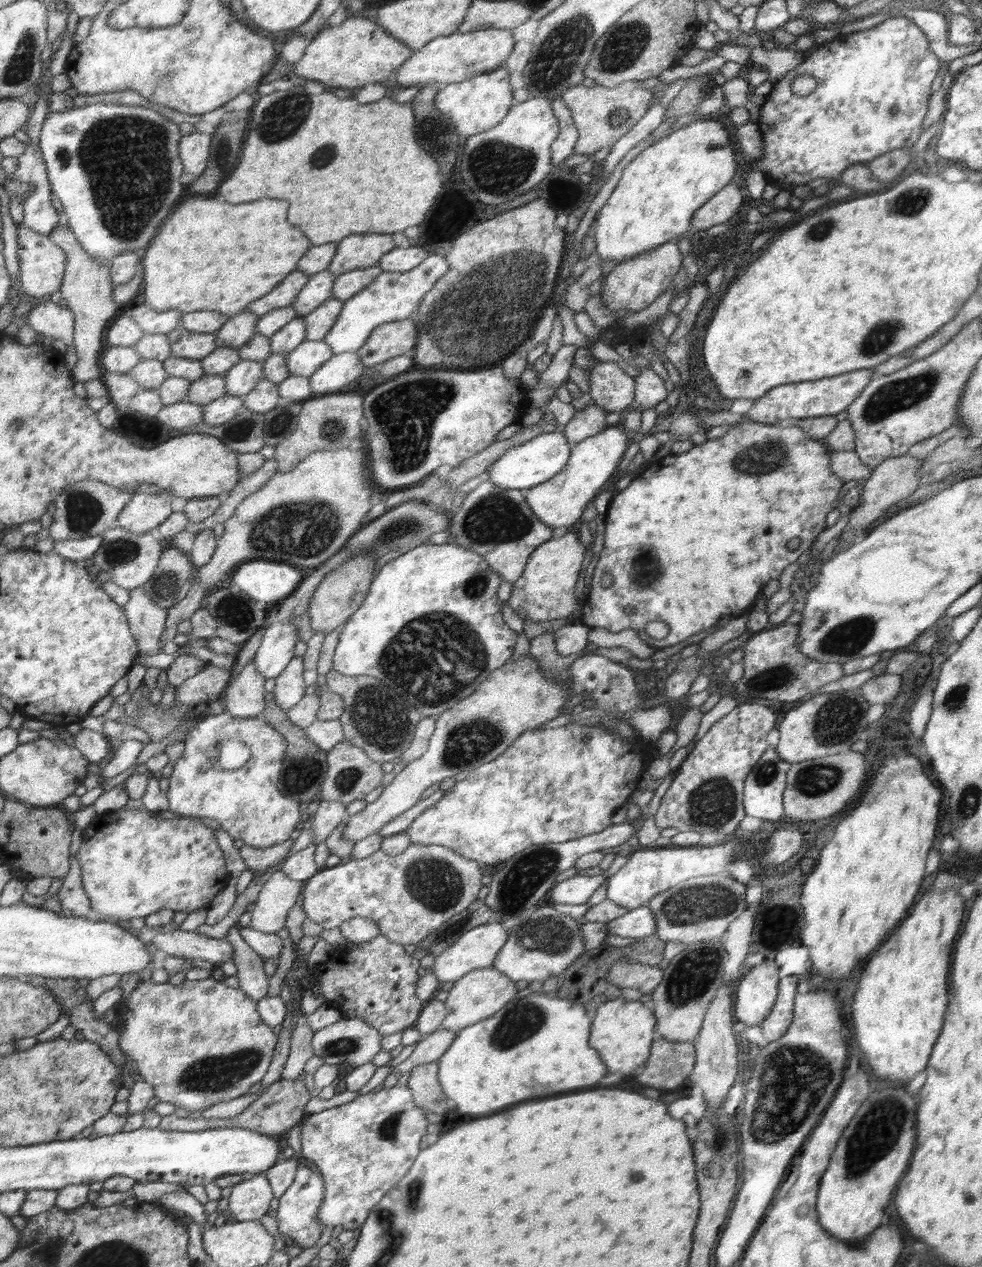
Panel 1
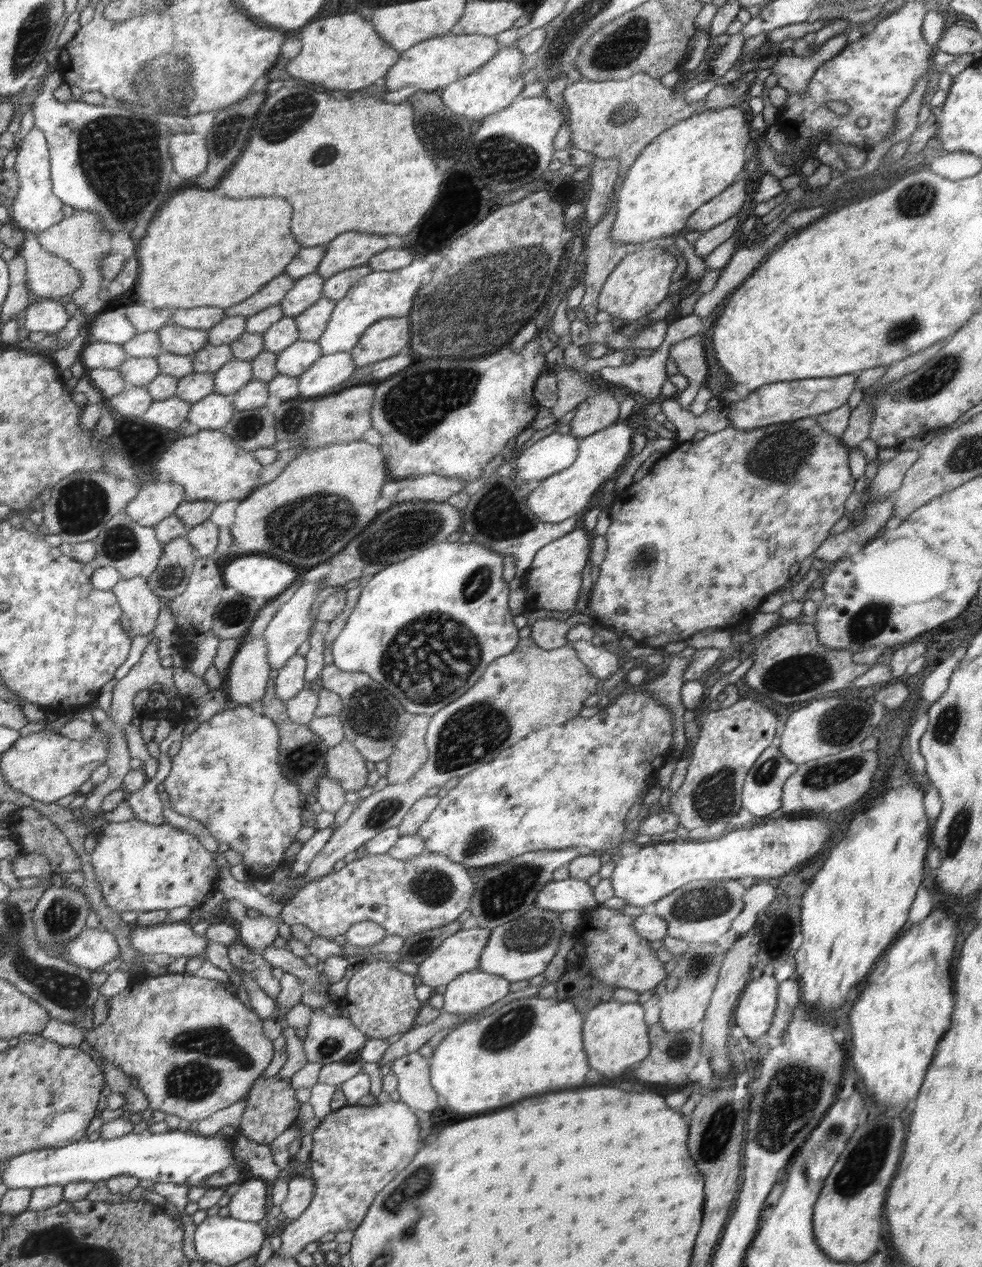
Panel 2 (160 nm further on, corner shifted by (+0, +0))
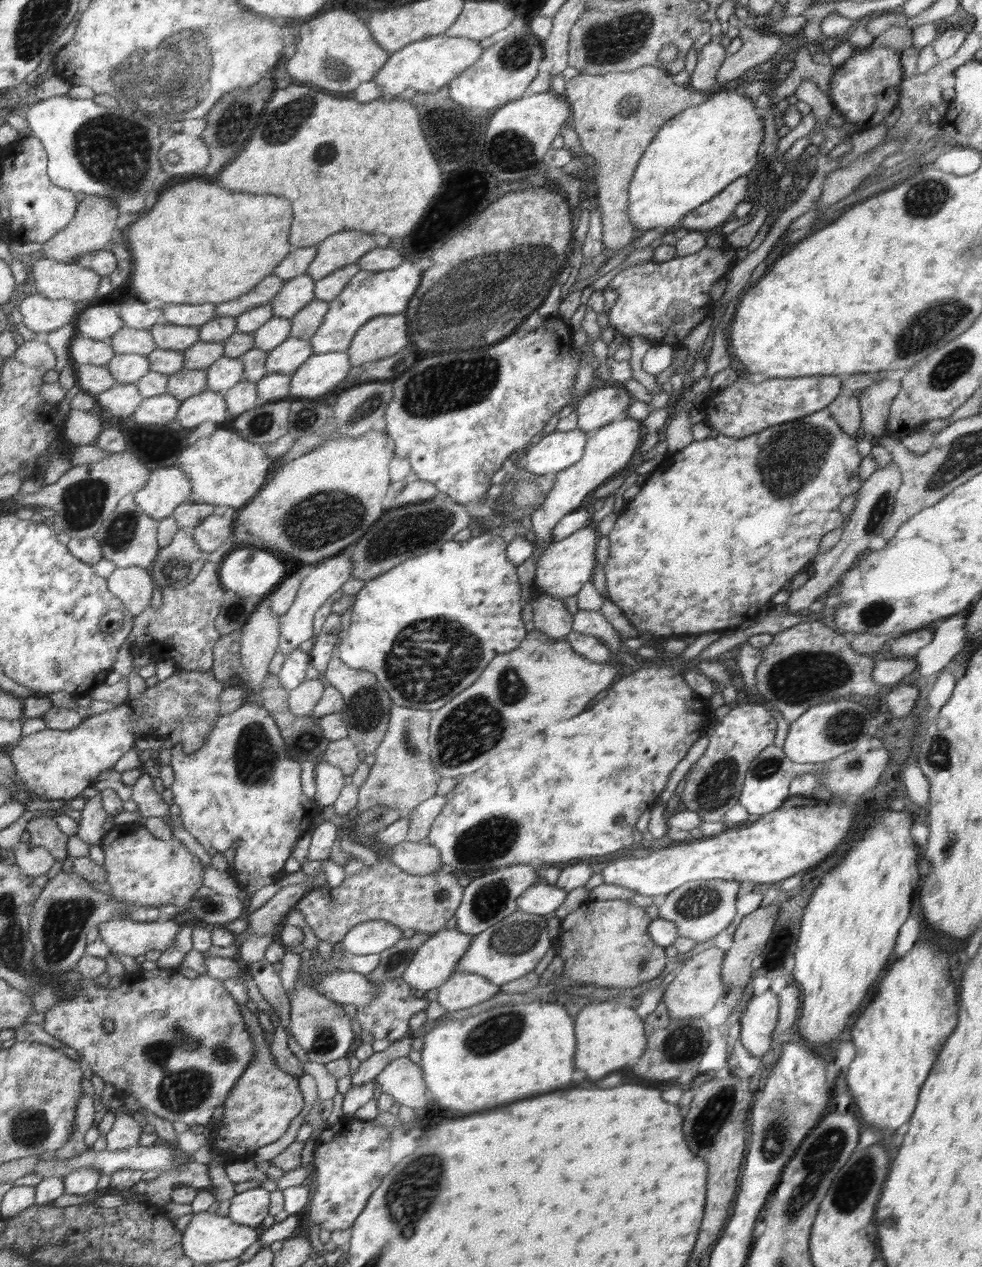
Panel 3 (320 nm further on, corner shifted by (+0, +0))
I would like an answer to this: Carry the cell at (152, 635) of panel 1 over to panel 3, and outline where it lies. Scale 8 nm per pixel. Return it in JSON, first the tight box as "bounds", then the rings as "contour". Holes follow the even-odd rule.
{"bounds":[107,566,152,618],"contour":[[[128,566],[116,568],[107,579],[107,587],[112,595],[122,600],[125,612],[138,618],[148,608],[152,598],[152,580],[145,568]]]}

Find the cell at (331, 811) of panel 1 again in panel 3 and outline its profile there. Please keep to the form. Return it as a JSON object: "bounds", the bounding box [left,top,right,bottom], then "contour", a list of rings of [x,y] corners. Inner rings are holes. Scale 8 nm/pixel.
{"bounds":[315,760,344,806],"contour":[[[325,760],[315,766],[316,802],[318,806],[333,804],[344,785],[344,774],[338,766],[332,766]]]}

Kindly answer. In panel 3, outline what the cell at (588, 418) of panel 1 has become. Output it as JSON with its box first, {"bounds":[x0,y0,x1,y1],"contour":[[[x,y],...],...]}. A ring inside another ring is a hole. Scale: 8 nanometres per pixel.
{"bounds":[574,383,630,434],"contour":[[[616,383],[599,384],[580,397],[574,409],[578,414],[577,428],[589,434],[618,418],[630,404],[626,390],[616,388]]]}

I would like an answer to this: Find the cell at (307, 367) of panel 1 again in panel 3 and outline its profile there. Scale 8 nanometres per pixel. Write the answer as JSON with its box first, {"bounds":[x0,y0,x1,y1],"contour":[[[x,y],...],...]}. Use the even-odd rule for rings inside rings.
{"bounds":[265,337,313,374],"contour":[[[288,337],[280,346],[268,353],[265,362],[267,374],[281,372],[292,374],[305,360],[313,356],[309,341]]]}

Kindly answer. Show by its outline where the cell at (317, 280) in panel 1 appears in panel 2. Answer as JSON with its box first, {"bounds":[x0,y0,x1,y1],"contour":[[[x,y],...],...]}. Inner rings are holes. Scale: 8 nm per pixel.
{"bounds":[279,272,326,317],"contour":[[[315,272],[295,280],[295,286],[279,305],[286,317],[298,317],[323,297],[326,279]]]}

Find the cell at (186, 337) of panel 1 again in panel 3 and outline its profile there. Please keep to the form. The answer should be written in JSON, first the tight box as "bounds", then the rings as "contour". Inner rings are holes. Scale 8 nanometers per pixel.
{"bounds":[149,322,199,352],"contour":[[[157,322],[149,328],[156,346],[160,349],[183,352],[199,341],[199,327]]]}

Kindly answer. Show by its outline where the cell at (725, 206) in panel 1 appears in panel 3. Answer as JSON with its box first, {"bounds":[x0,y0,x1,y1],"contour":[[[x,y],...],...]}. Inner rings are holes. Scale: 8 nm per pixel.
{"bounds":[683,175,748,231],"contour":[[[748,175],[737,178],[731,182],[722,193],[712,197],[695,211],[692,211],[684,218],[683,228],[692,231],[706,230],[714,228],[732,216],[734,208],[744,200],[748,192]]]}

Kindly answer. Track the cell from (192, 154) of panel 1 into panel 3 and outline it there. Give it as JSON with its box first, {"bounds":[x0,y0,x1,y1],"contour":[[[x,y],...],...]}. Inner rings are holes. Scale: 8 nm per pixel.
{"bounds":[162,122,208,176],"contour":[[[184,122],[179,125],[181,130],[177,132],[170,130],[170,136],[164,146],[162,146],[162,154],[164,158],[164,172],[172,174],[172,176],[182,176],[182,174],[196,174],[196,172],[202,172],[207,168],[208,164],[208,147],[201,138],[196,136],[188,136],[184,134]],[[170,152],[176,152],[180,156],[178,163],[171,165],[167,161],[167,154]]]}

